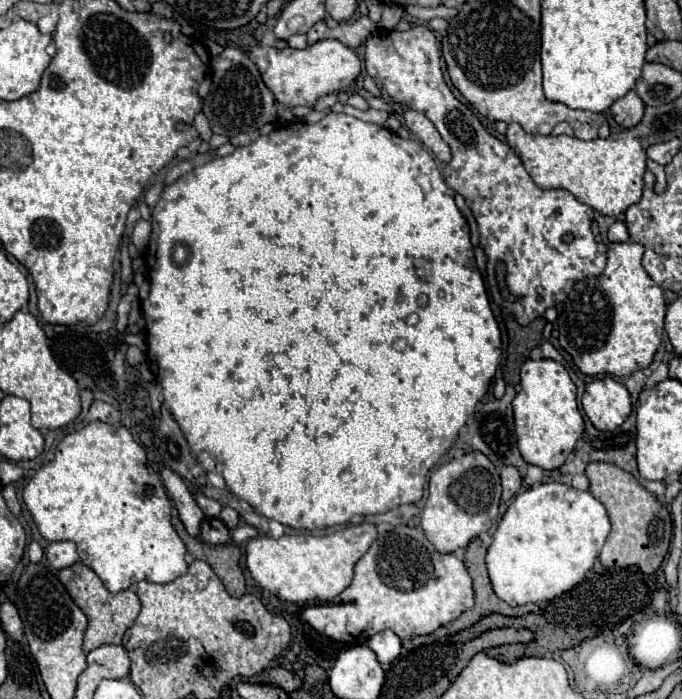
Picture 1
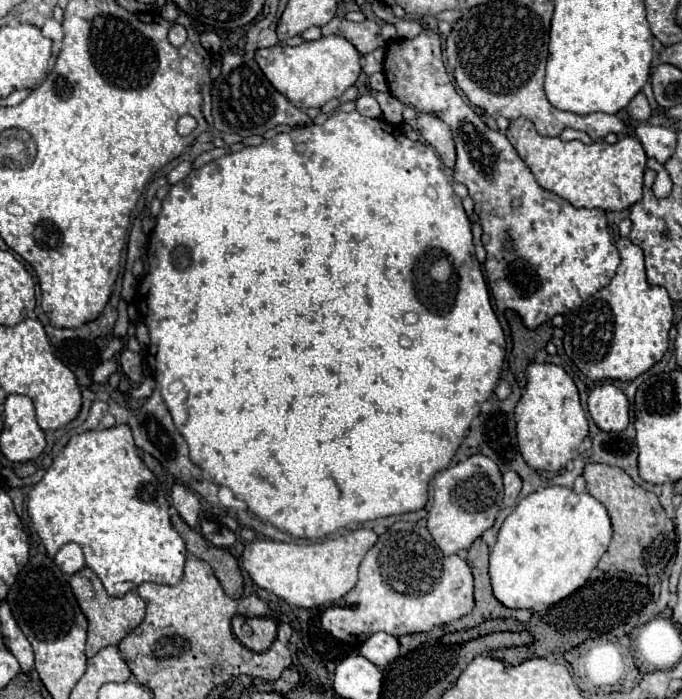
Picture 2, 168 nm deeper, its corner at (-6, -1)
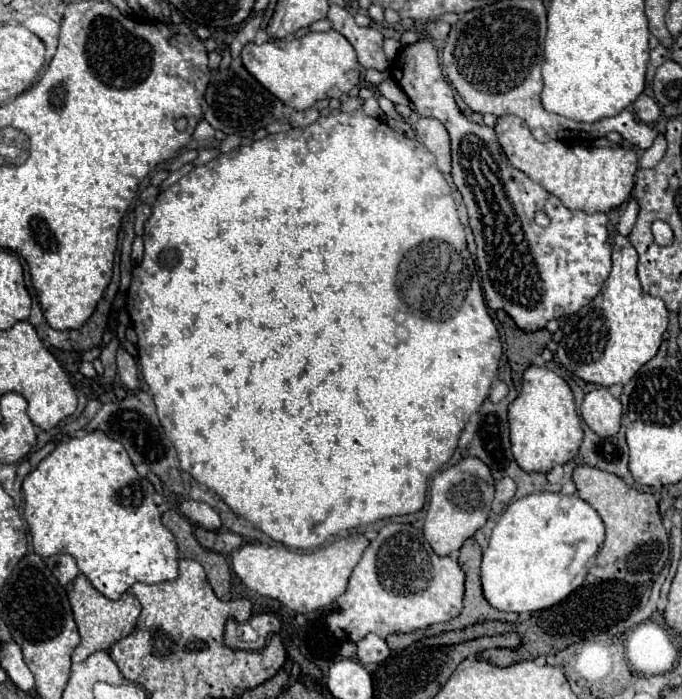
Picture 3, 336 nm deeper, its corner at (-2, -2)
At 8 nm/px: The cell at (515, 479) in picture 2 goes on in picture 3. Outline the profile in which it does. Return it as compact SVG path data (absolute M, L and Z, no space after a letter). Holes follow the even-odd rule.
M502 477L502 479L496 483L496 495L494 495L494 503L492 503L494 513L504 511L504 507L512 501L514 493L516 493L516 483L514 483L510 477Z

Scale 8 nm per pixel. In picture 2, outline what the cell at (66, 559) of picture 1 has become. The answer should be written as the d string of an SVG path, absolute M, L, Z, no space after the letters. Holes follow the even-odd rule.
M64 544L58 554L54 556L54 562L60 566L64 574L76 574L84 568L84 554L78 544Z

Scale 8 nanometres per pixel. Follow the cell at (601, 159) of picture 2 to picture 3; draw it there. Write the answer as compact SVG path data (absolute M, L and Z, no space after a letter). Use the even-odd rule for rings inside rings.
M514 115L498 119L496 135L510 163L524 171L532 181L540 183L548 193L556 195L572 211L606 213L612 211L612 207L620 207L632 195L638 155L630 147L570 147L562 141L540 143L530 135L528 125Z

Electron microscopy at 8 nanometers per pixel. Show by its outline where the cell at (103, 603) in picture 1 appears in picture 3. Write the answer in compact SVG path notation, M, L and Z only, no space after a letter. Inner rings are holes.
M78 575L74 581L68 583L68 599L70 599L72 611L74 611L74 621L78 625L80 637L82 637L80 645L72 653L74 661L84 661L88 655L92 655L96 651L108 651L118 639L132 633L136 619L140 615L140 601L130 591L124 593L118 601L106 599L100 591L96 591L92 587L92 583L88 581L86 575Z

